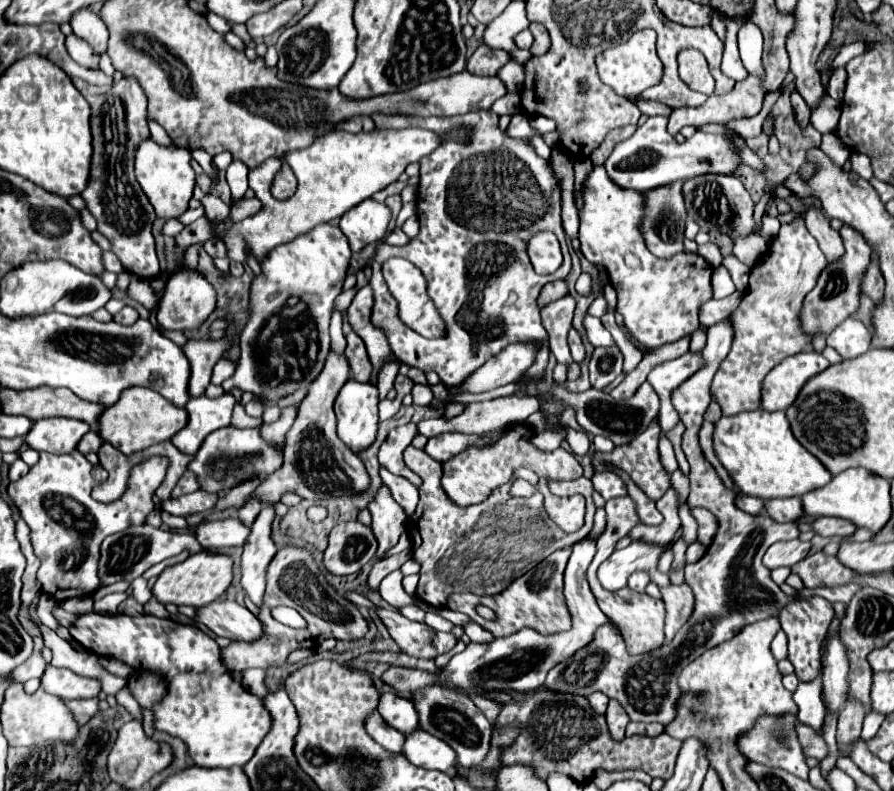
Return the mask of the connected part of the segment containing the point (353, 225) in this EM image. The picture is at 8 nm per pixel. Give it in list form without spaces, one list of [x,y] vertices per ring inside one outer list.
[[[365,200],[365,204],[357,204],[353,212],[347,212],[341,218],[341,230],[349,240],[349,246],[353,252],[361,252],[367,244],[377,244],[385,238],[387,234],[387,224],[391,220],[391,210],[385,204],[377,204],[373,200]]]

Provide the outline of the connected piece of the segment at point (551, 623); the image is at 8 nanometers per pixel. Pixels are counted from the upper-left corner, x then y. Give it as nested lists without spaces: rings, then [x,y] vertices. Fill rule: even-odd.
[[[571,548],[553,552],[541,564],[537,564],[533,570],[525,572],[519,580],[515,580],[505,592],[501,592],[501,596],[477,596],[471,592],[449,596],[447,608],[469,614],[477,624],[481,624],[485,630],[489,630],[495,638],[509,636],[509,634],[521,630],[523,626],[535,628],[541,634],[569,630],[571,628],[571,616],[567,612],[565,598],[563,598],[563,572],[565,572],[569,556],[571,556]],[[479,604],[489,606],[495,612],[495,620],[487,620],[487,618],[479,616],[475,610]]]

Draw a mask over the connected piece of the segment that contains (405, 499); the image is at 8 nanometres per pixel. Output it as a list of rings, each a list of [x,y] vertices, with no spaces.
[[[380,465],[380,476],[388,486],[390,493],[396,502],[401,505],[406,515],[411,515],[418,504],[419,493],[417,488],[407,479],[391,474],[384,466]]]

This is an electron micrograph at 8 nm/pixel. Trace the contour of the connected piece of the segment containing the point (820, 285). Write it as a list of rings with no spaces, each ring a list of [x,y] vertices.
[[[843,226],[839,230],[839,234],[845,240],[845,256],[837,264],[827,264],[827,268],[821,272],[821,276],[817,280],[817,286],[805,296],[803,308],[799,312],[801,328],[811,340],[815,338],[815,334],[829,336],[829,332],[833,332],[833,328],[837,328],[837,324],[841,324],[845,318],[849,318],[859,306],[861,276],[869,264],[871,250],[869,250],[867,240],[855,228]]]

